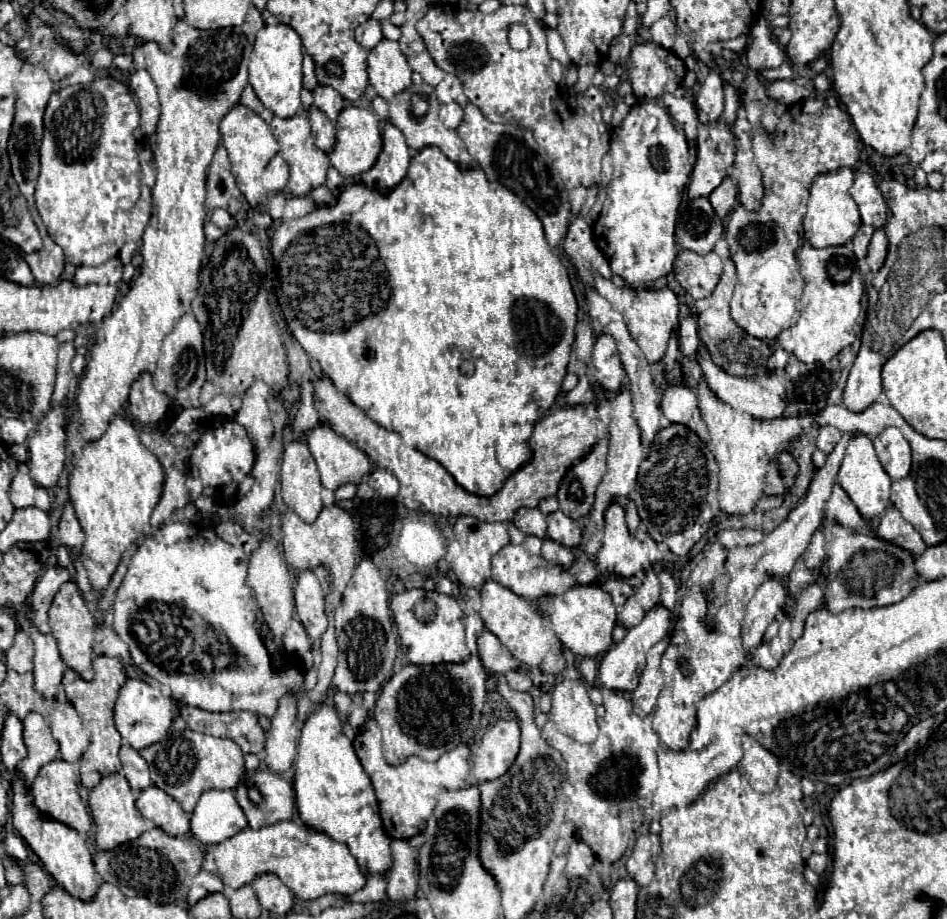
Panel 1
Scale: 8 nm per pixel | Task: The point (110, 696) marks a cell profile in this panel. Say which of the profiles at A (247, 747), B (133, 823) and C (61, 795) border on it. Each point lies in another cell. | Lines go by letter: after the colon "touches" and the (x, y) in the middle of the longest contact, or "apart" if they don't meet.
A: apart
B: touches (104, 777)
C: touches (78, 774)

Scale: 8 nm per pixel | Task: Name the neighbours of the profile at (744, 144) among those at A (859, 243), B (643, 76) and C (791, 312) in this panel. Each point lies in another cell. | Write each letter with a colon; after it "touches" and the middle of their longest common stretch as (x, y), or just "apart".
A: apart
B: apart
C: touches (750, 209)

